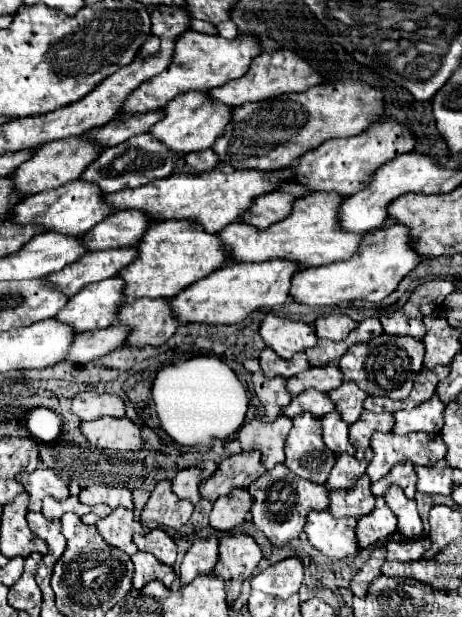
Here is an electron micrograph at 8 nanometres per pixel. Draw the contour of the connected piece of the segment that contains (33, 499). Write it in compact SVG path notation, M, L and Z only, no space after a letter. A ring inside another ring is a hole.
M36 469L30 475L16 477L16 481L22 483L22 487L30 495L30 511L40 511L42 499L48 495L52 495L54 499L66 499L70 495L68 485L52 469Z

